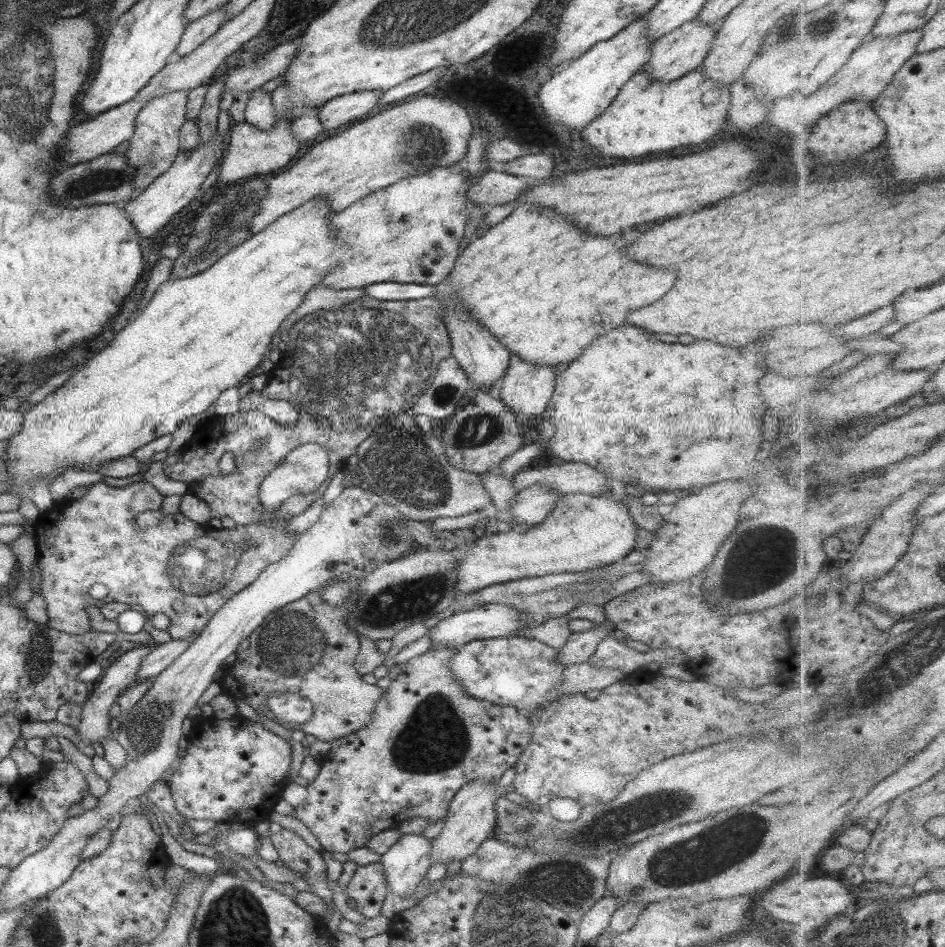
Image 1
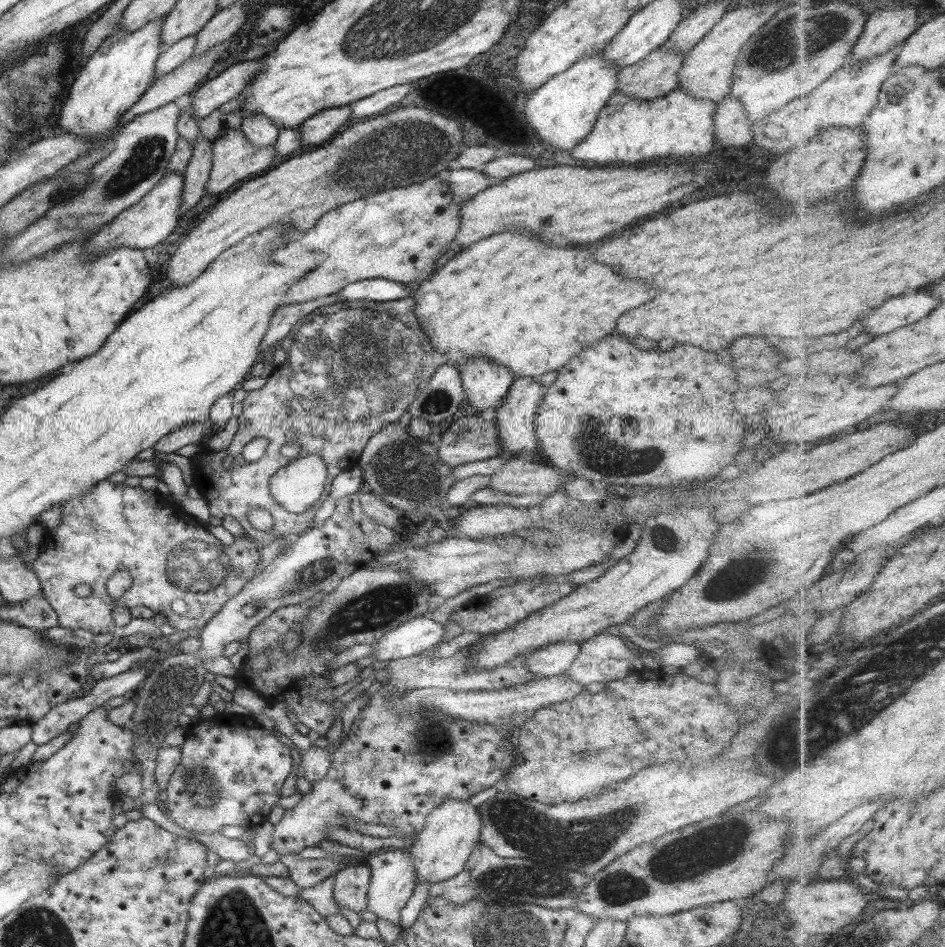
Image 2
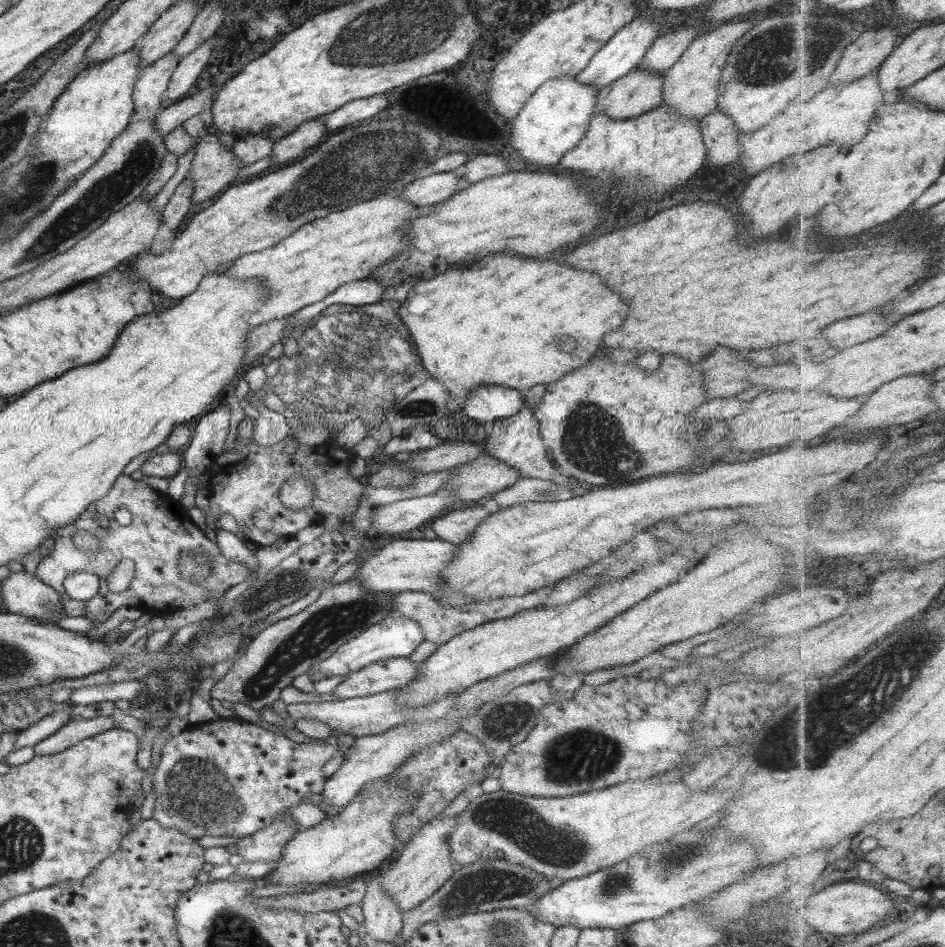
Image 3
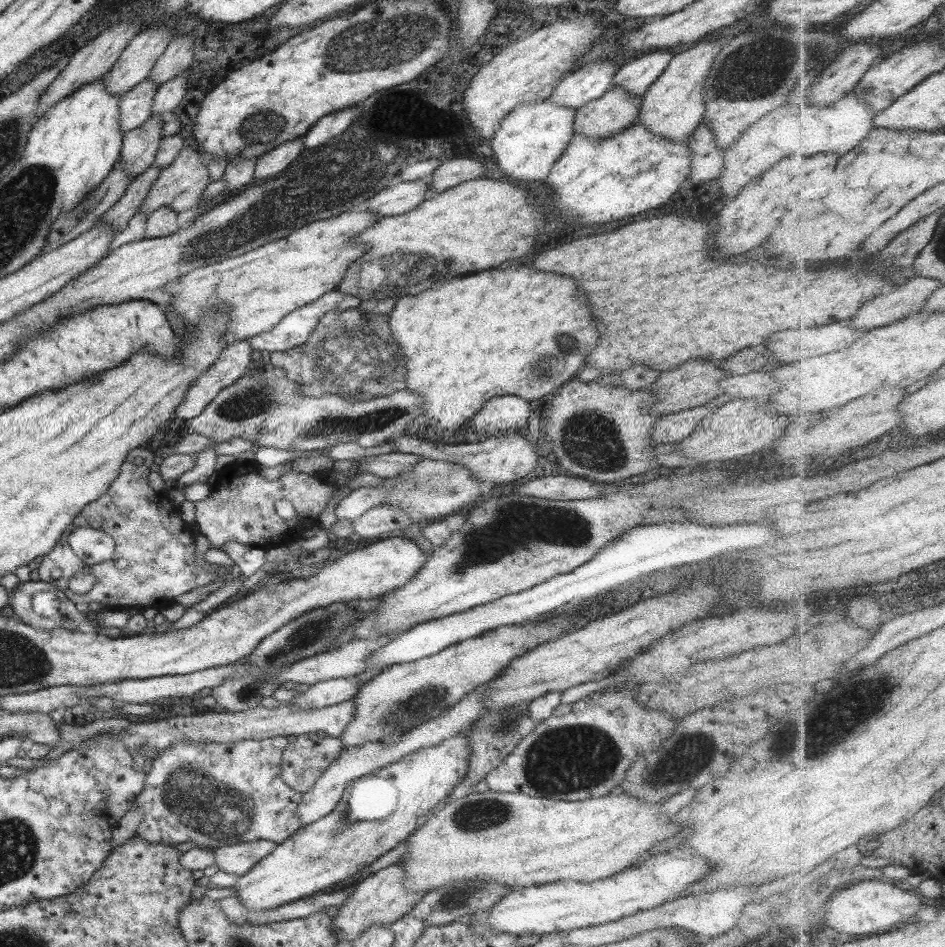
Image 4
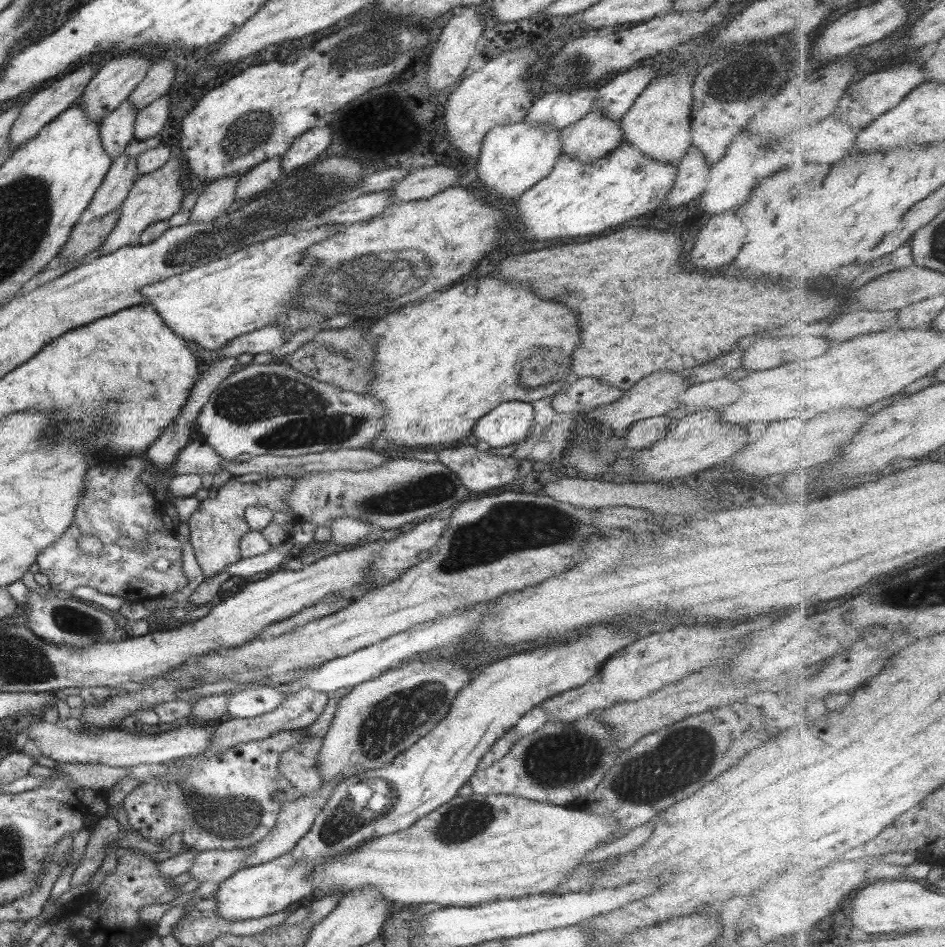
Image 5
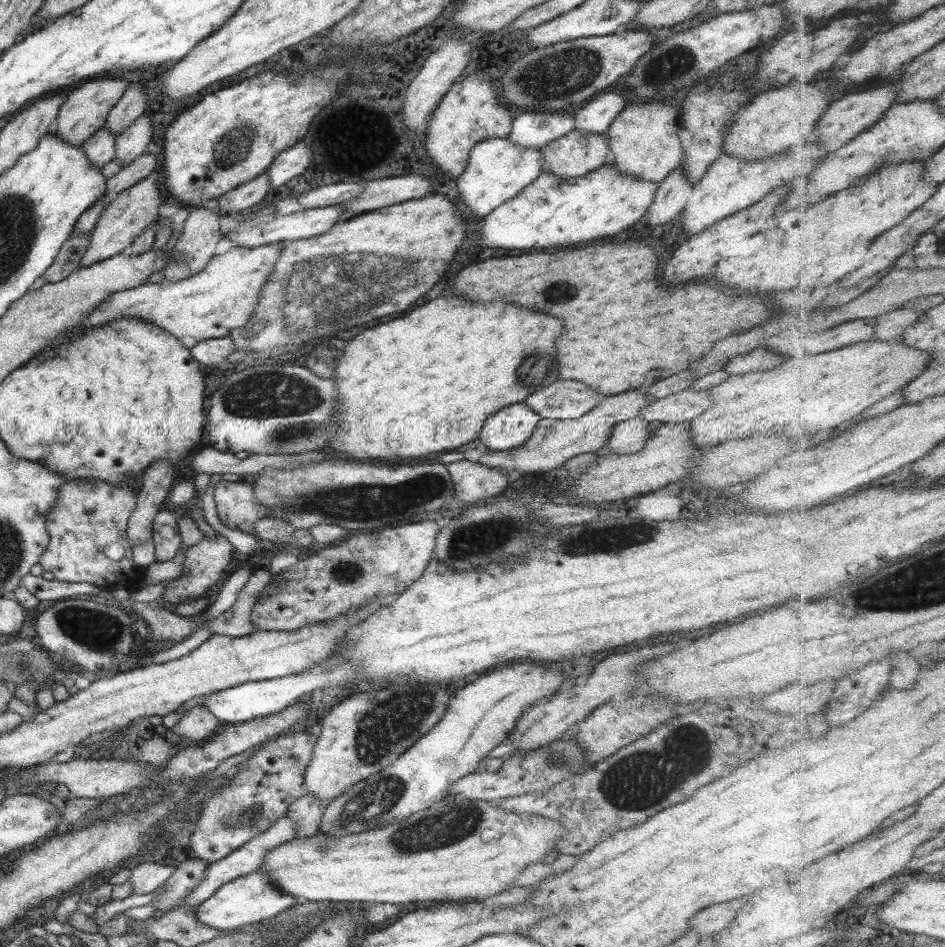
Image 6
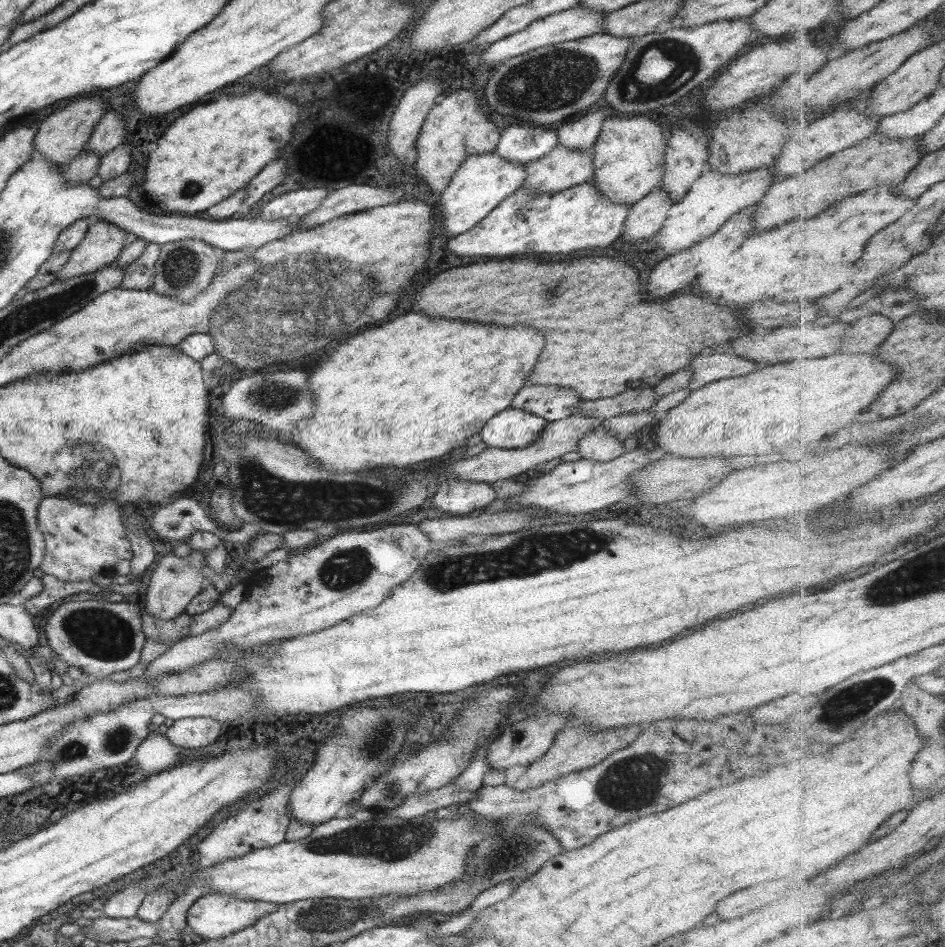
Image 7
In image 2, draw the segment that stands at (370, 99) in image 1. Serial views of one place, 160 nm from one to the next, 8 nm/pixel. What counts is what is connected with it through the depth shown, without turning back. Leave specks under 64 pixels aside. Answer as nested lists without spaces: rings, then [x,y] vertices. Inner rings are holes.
[[[351,104],[326,108],[304,120],[299,126],[301,146],[325,143],[350,118],[351,109]]]

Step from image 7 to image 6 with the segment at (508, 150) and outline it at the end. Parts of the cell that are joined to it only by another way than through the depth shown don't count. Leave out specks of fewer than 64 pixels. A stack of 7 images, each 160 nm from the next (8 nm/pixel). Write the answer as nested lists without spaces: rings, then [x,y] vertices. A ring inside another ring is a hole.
[[[524,111],[513,119],[507,138],[525,148],[542,149],[548,142],[574,129],[574,113]]]

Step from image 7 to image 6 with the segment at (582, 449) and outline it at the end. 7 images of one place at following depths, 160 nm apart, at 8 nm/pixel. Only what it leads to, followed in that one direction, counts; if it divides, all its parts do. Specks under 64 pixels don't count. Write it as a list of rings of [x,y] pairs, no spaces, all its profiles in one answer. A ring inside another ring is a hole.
[[[633,416],[614,425],[605,447],[617,454],[637,452],[650,436],[651,433],[647,432],[647,423]]]

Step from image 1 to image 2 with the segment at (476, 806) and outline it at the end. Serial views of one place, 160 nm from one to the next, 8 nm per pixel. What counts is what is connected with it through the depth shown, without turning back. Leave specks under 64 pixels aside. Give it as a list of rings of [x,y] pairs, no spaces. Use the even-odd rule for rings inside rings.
[[[449,799],[429,812],[423,830],[407,850],[415,869],[416,884],[419,881],[431,884],[447,880],[463,870],[468,856],[480,842],[481,829],[477,807],[467,803],[459,799]]]

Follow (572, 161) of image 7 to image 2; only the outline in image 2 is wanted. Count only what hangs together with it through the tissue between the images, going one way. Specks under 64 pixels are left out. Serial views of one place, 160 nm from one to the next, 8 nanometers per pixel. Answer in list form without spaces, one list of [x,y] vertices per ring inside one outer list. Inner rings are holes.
[[[665,44],[654,48],[637,62],[620,68],[616,91],[639,100],[662,97],[677,87],[677,73],[685,57]]]

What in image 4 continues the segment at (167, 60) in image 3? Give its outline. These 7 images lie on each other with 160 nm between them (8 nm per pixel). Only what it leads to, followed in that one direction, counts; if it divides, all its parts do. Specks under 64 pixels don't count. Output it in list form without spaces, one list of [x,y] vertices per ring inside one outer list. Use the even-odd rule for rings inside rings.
[[[147,77],[121,95],[118,118],[121,132],[133,130],[148,120],[152,115],[155,93],[156,86]]]

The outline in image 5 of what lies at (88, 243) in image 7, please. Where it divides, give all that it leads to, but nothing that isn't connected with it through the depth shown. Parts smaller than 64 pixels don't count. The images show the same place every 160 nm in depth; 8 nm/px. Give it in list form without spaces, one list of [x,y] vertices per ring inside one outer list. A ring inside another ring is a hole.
[[[170,157],[169,160],[161,168],[156,168],[153,172],[145,175],[139,175],[129,189],[125,201],[119,208],[119,219],[115,222],[115,227],[111,229],[111,233],[107,234],[107,239],[103,241],[103,249],[100,255],[111,254],[118,248],[129,245],[136,245],[139,234],[152,224],[159,220],[167,221],[173,214],[179,211],[181,201],[185,196],[181,190],[181,182],[179,178],[183,176],[184,164],[182,159]]]

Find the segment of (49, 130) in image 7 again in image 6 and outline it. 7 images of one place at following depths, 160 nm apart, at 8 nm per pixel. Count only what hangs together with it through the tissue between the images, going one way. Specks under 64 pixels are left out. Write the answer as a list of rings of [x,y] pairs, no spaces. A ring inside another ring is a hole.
[[[103,77],[81,83],[68,94],[64,103],[59,107],[50,129],[51,133],[55,133],[69,144],[82,144],[96,130],[103,128],[109,111],[117,104],[128,85],[129,83],[123,77]]]

